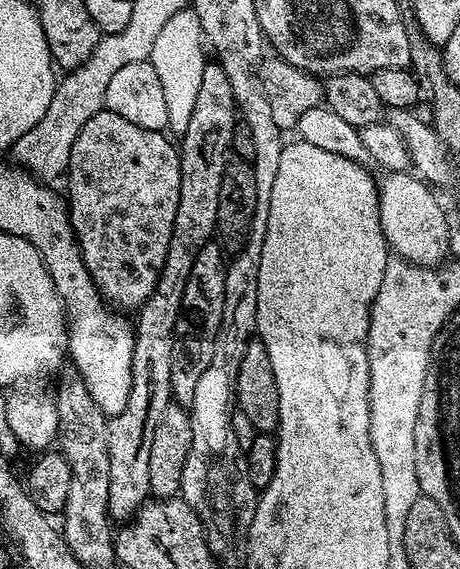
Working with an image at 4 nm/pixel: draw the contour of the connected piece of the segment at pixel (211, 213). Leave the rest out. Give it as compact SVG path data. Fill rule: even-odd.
M205 63L198 102L190 126L182 138L182 186L170 250L156 292L139 309L140 318L134 322L136 353L132 355L130 398L126 402L126 410L108 421L108 514L113 521L127 522L133 519L150 496L150 446L153 445L155 427L173 403L172 364L176 361L178 351L178 325L186 282L192 273L197 249L209 244L218 232L216 223L222 198L222 178L230 159L228 147L232 148L234 144L236 120L238 124L238 92L235 87L232 89L232 84L233 77L225 72L223 64Z

